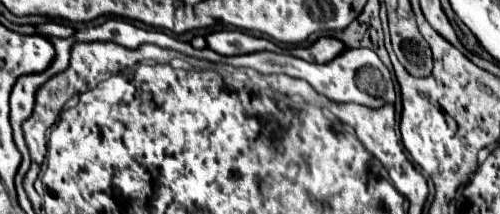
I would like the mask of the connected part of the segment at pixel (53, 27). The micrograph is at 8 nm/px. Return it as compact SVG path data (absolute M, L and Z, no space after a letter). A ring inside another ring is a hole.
M48 21L48 23L36 25L36 27L34 27L34 33L44 35L44 37L62 37L62 39L64 39L64 37L72 37L72 33L76 33L76 29L74 29L72 25Z

